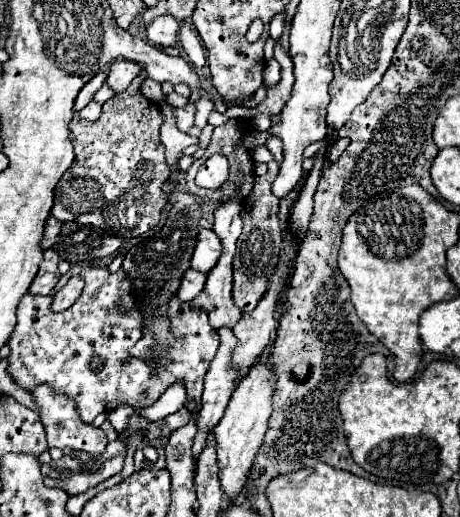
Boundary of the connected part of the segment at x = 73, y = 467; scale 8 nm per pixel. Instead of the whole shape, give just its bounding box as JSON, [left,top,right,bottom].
[41,437,127,495]

